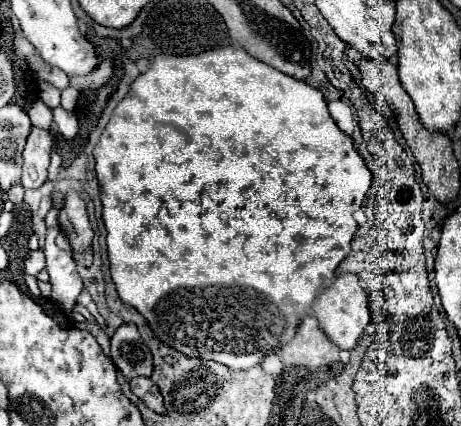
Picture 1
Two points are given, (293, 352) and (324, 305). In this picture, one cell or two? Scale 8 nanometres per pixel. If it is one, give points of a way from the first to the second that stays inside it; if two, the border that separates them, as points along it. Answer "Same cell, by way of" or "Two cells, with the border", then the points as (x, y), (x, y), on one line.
Two cells, with the border (316, 318), (320, 329), (340, 349)

